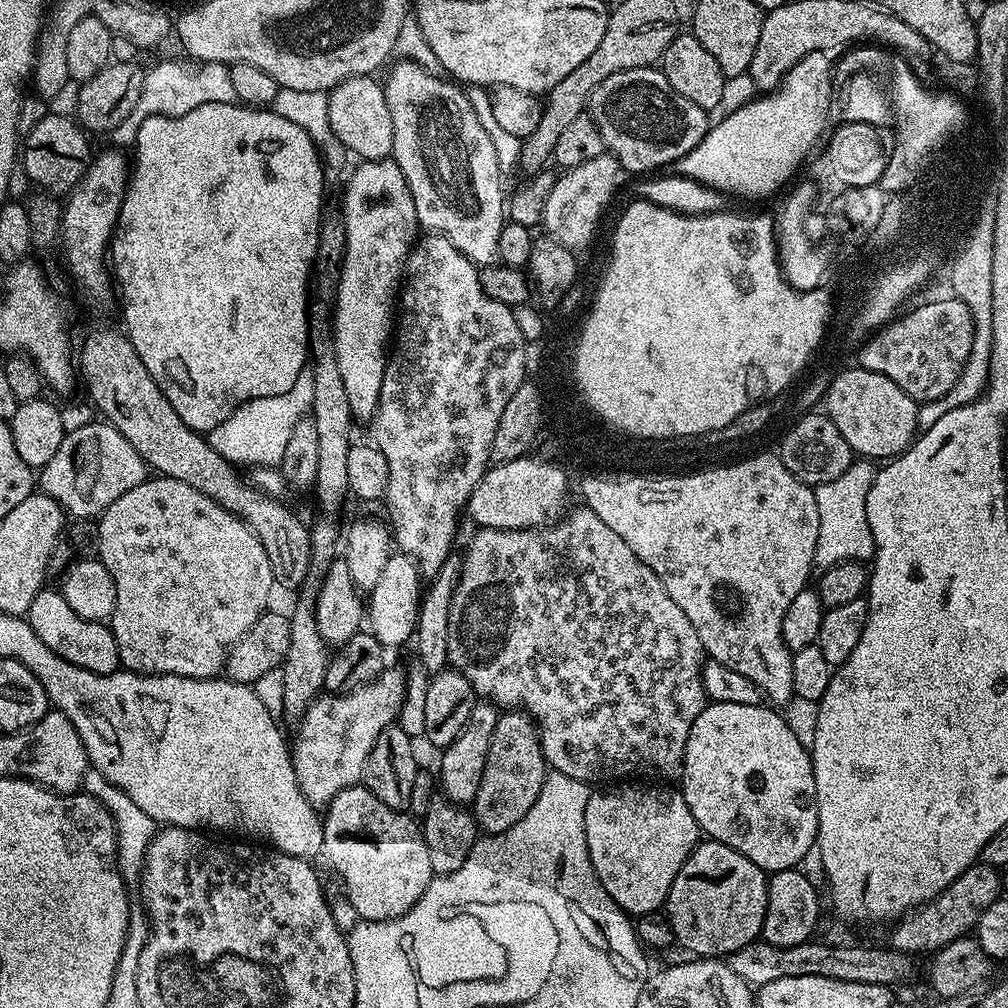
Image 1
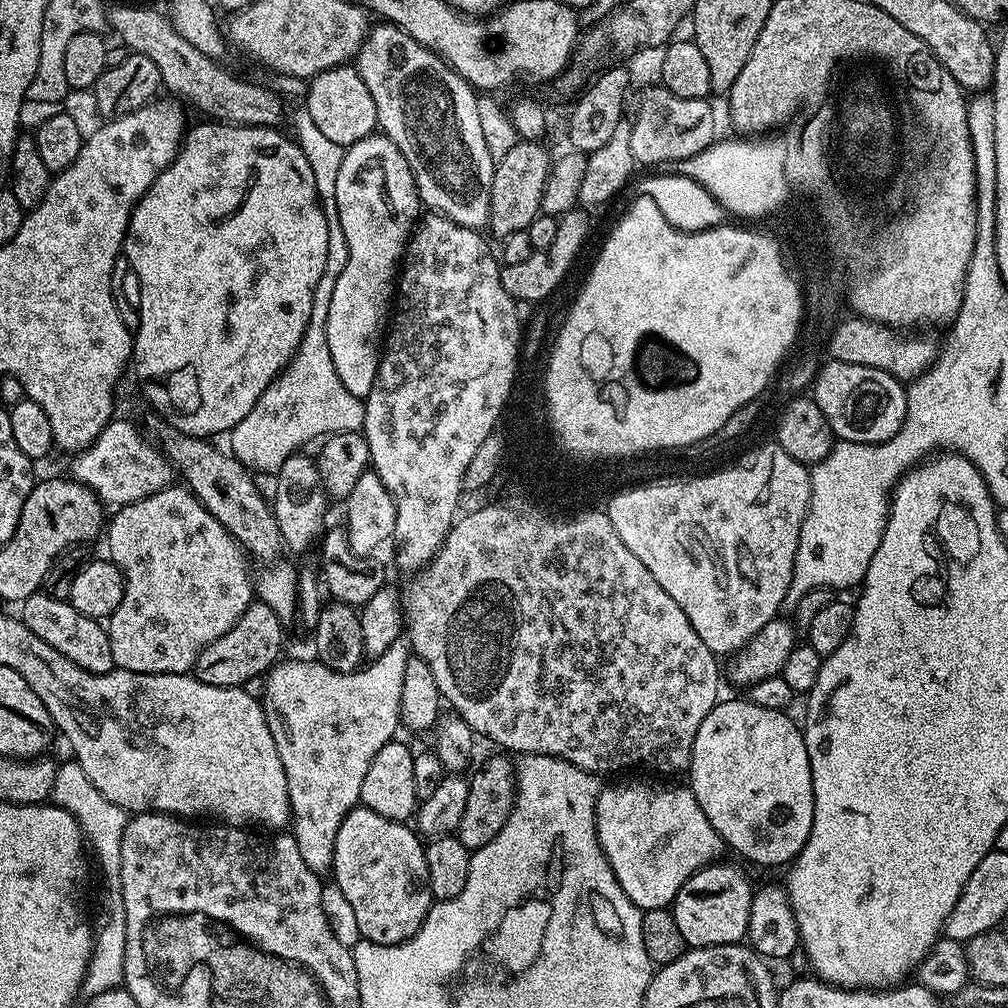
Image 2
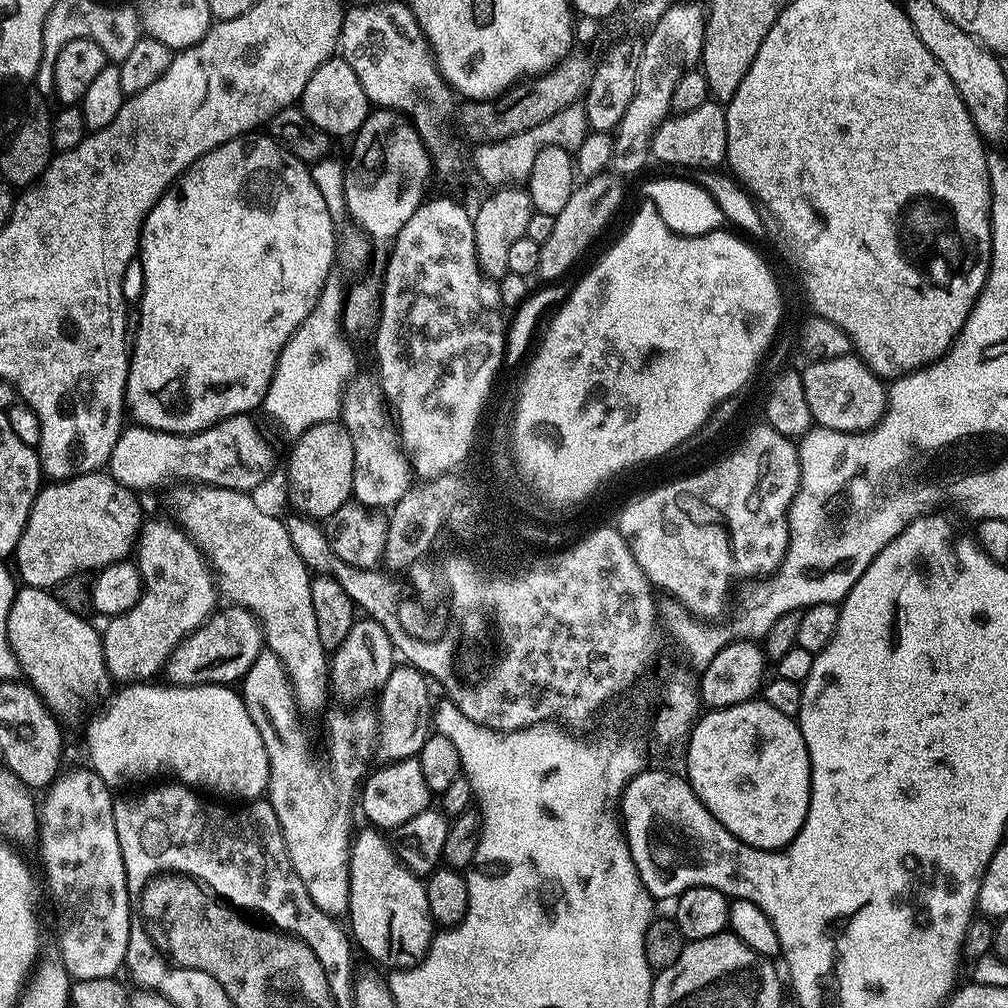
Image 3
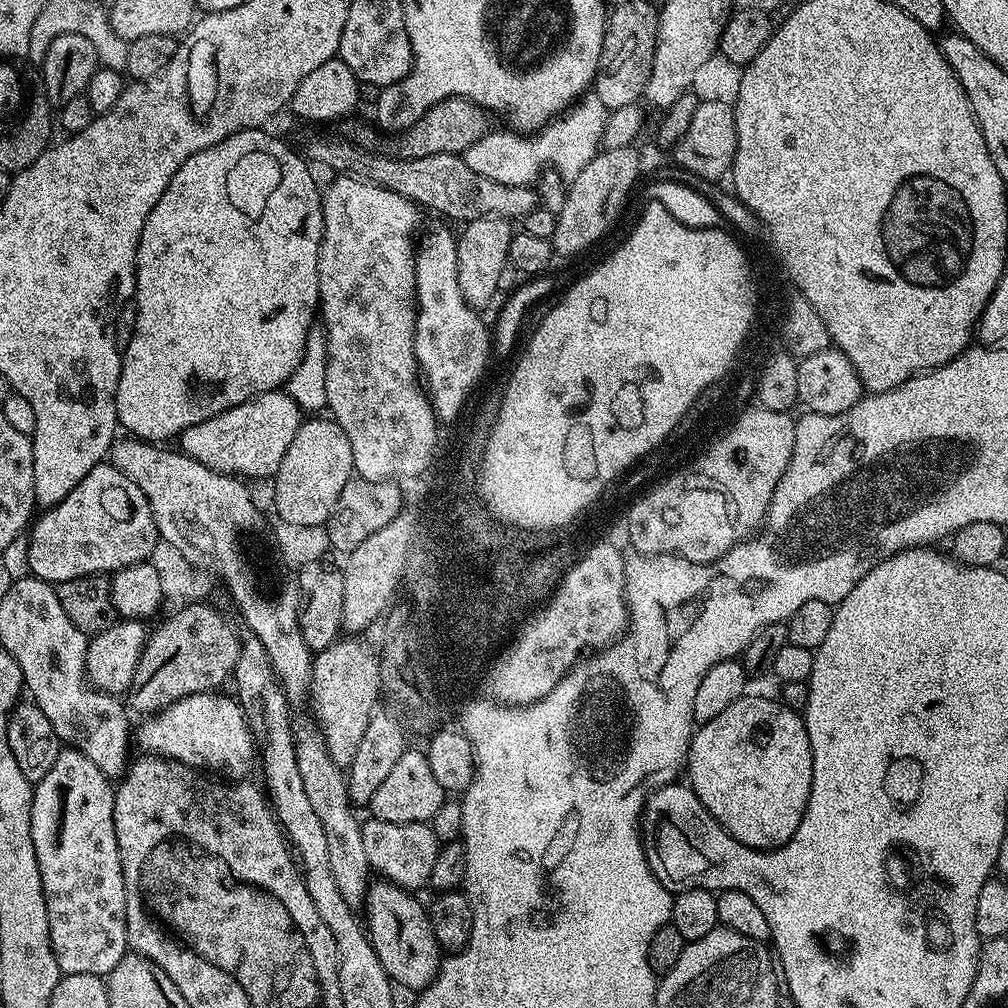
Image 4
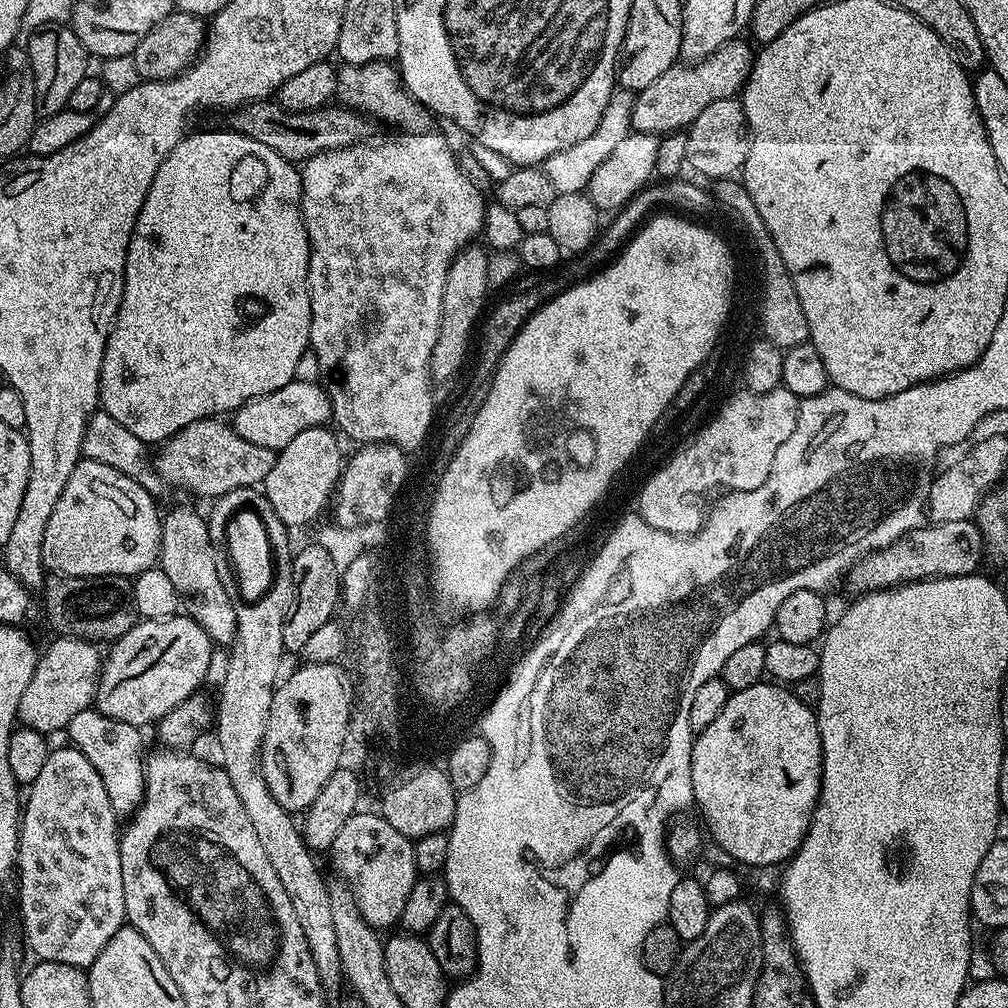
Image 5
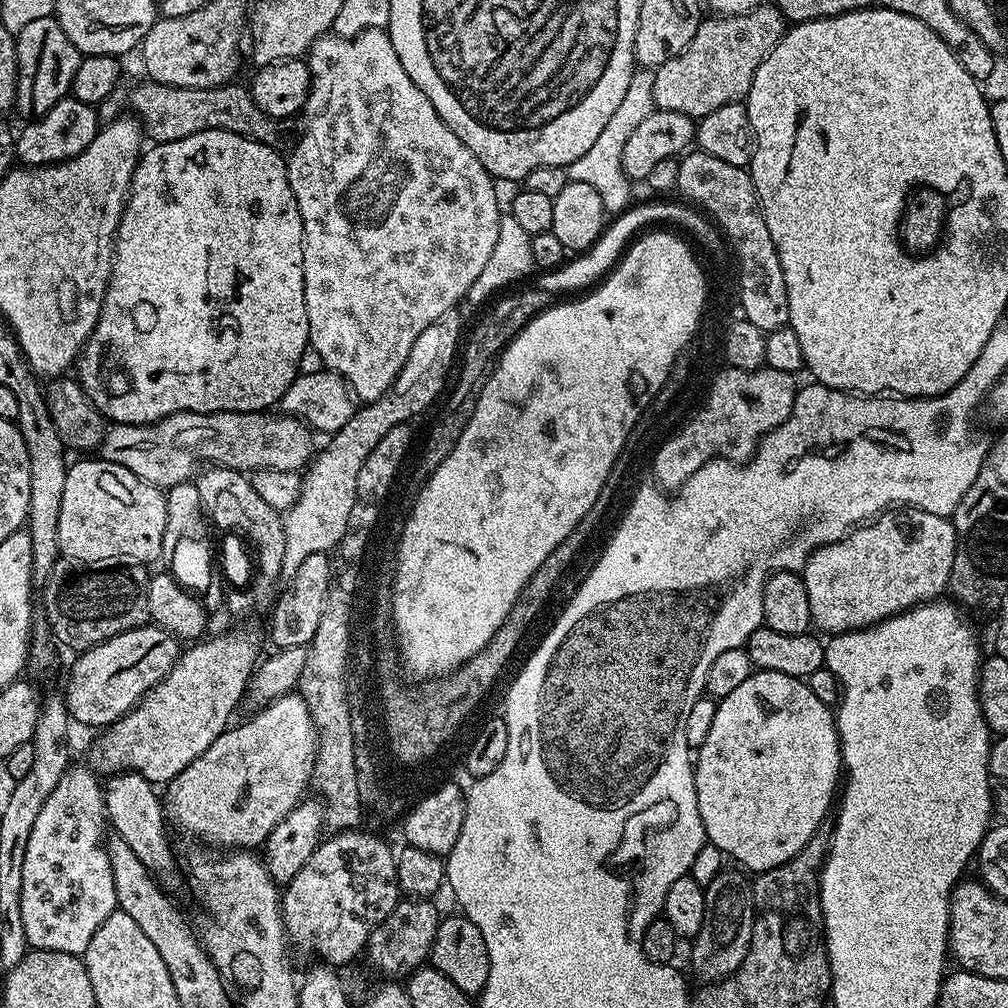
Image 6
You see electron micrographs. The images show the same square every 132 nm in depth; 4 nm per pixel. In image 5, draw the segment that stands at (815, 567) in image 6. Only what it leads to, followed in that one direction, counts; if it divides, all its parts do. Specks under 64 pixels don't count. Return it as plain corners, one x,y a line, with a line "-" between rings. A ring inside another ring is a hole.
971,519
929,524
927,528
916,528
890,546
865,556
847,573
846,581
853,593
863,594
894,588
898,584
912,584
916,580
932,580
935,576
971,576
985,556
980,527

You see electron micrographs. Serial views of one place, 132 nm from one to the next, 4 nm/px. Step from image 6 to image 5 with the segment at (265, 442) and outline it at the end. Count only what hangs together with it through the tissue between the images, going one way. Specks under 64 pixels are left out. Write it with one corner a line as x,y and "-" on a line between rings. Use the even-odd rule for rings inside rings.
220,418
195,420
178,434
163,441
160,450
160,453
155,453
154,467
161,479
167,483
169,480
180,488
189,488
207,498
221,496
230,490
263,485
266,474
270,474
270,466
274,466
276,461
273,449
246,442
246,438
238,435
231,423

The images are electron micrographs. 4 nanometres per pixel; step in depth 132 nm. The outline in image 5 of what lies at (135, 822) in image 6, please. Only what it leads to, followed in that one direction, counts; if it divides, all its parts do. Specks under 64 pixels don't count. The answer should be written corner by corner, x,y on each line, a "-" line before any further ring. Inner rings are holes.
99,710
78,714
66,729
66,736
72,739
69,741
87,758
90,766
98,770
98,778
102,778
102,786
106,786
110,806
120,818
131,817
144,801
146,751
144,752
144,740
140,735
141,729
126,722
118,722
118,718
110,718

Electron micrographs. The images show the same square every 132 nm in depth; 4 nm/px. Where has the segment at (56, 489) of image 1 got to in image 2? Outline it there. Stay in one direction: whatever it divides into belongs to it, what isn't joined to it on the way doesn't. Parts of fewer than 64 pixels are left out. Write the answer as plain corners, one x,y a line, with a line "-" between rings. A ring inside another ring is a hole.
113,418
89,448
71,457
71,479
86,485
105,506
123,506
150,498
150,494
158,494
174,480
171,459
153,444
130,421

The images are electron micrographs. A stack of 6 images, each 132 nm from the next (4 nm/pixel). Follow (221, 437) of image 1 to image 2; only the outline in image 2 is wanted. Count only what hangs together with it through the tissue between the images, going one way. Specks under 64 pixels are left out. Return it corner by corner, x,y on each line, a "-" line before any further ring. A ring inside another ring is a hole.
338,212
326,216
326,230
326,270
322,270
322,278
318,278
310,322
302,334
302,342
292,361
264,391
262,398
254,402
254,410
250,410
250,414
246,414
246,418
242,418
230,433
231,455
256,474
275,474
286,458
301,451
305,447
303,444
311,440
319,441
338,432
360,432
364,427
364,400
342,386
342,378
338,378
338,370
334,370
334,358
330,358
330,345
326,343
326,314
330,314
330,297
334,294
334,282
338,282
338,274
342,274
348,257
346,234

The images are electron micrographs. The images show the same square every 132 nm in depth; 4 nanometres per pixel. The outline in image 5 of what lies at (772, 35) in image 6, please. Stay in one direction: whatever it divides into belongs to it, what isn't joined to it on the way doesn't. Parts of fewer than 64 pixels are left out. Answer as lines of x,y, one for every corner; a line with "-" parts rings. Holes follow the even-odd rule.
744,38
731,40
706,59
691,66
684,66
688,68
673,66
670,70
666,70
666,74
662,74
662,78
654,78
650,86
635,93
632,102
633,129
653,134
679,132
692,124
694,118
698,118
698,114
702,114
702,110
710,106
710,102
735,97
743,89
754,59
753,45
745,40

